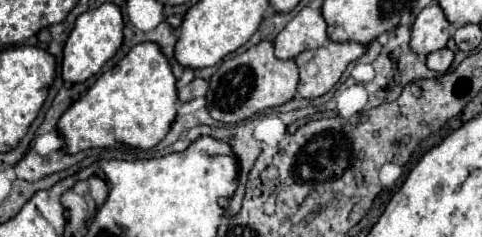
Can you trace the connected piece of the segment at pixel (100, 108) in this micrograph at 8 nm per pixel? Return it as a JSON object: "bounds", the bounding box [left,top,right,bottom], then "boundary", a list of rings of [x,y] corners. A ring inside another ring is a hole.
{"bounds":[56,43,178,155],"boundary":[[[140,43],[132,47],[130,53],[122,57],[114,67],[102,73],[96,79],[96,83],[76,103],[70,105],[70,109],[58,119],[56,129],[60,137],[64,139],[64,153],[68,155],[76,155],[92,147],[114,147],[116,143],[124,143],[124,145],[140,147],[140,149],[152,149],[166,137],[176,117],[176,103],[178,103],[176,79],[170,71],[166,57],[162,55],[156,43]]]}

